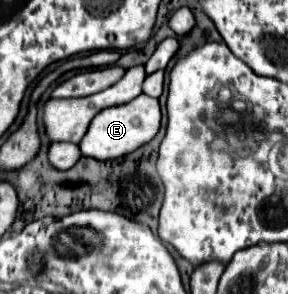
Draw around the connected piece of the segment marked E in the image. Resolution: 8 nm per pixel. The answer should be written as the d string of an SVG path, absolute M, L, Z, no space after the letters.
M141 94L137 98L133 98L127 104L121 106L111 106L107 110L101 110L87 134L83 136L83 140L79 142L79 148L83 152L83 156L95 158L95 160L113 160L113 158L121 158L133 150L137 150L139 146L147 144L149 140L155 138L155 134L161 128L161 108L159 108L159 100L157 98L149 98L147 94Z

